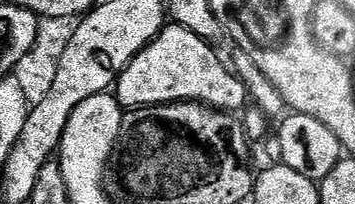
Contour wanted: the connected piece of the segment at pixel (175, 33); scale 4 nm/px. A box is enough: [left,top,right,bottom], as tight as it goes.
[116,24,248,111]

